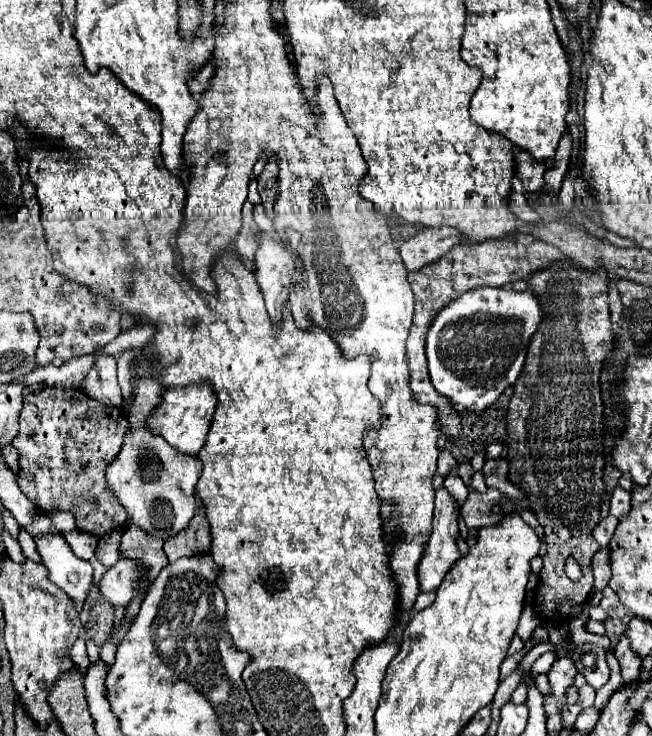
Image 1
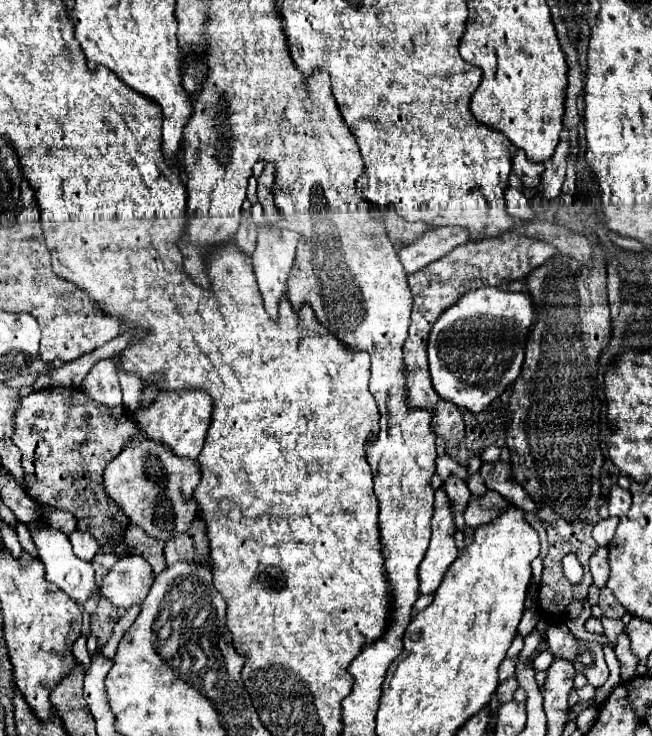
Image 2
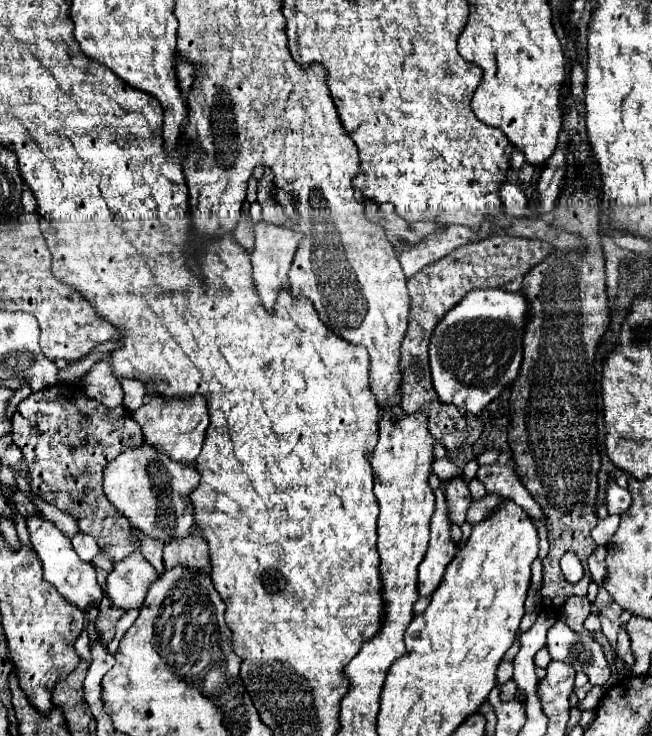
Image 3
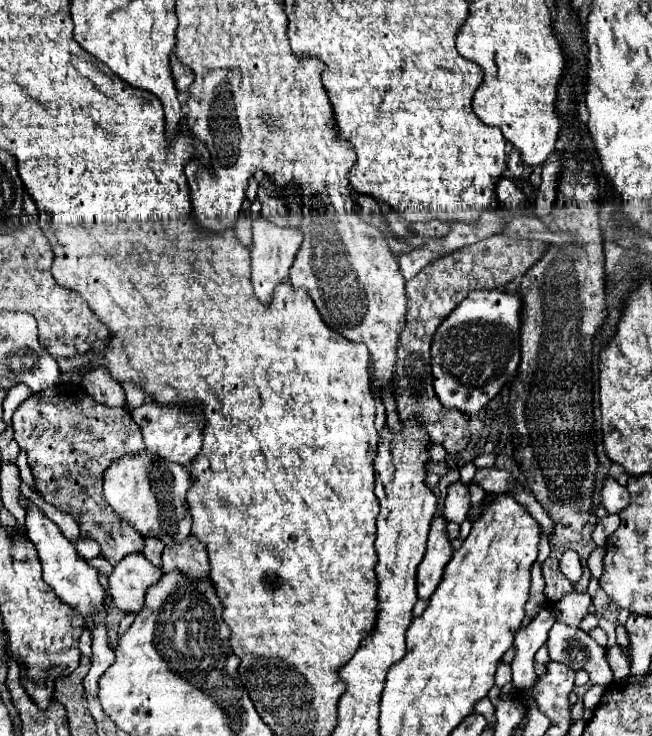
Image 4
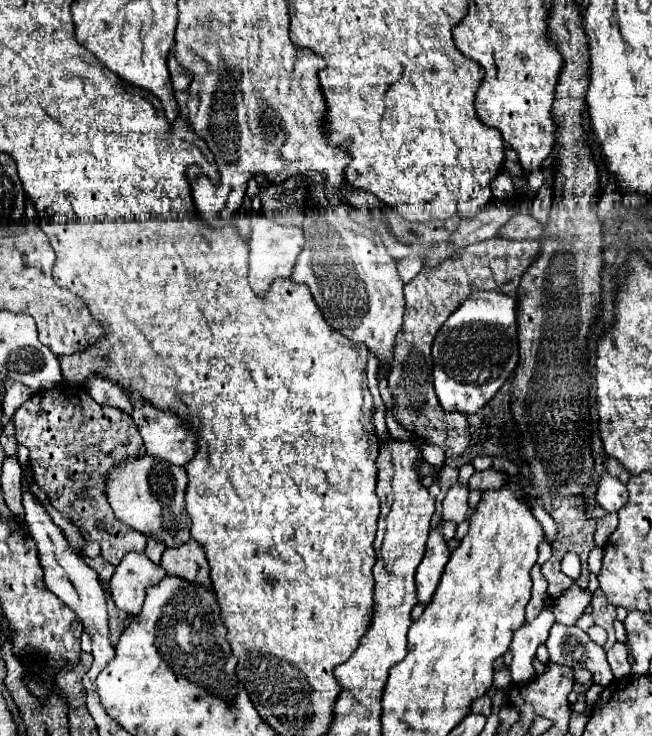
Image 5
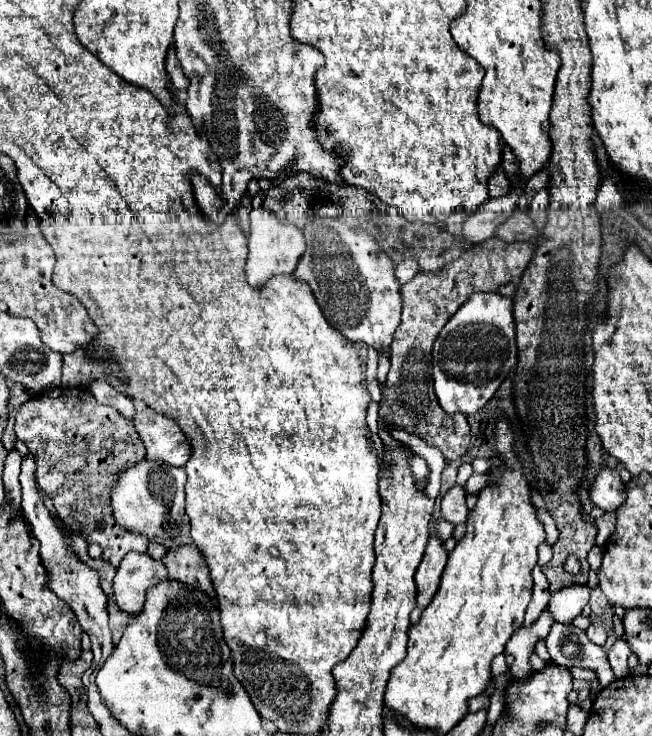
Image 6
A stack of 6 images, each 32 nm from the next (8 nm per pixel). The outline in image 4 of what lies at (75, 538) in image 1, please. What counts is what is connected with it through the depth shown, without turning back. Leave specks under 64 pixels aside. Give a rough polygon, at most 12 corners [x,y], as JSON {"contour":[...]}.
{"contour":[[82,538],[74,544],[84,560],[96,558],[100,546],[94,540]]}

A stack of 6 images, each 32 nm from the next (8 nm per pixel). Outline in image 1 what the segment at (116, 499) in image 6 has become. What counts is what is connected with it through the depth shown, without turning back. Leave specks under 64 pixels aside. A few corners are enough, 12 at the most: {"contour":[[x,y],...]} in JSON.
{"contour":[[140,378],[132,432],[106,482],[136,526],[168,540],[196,514],[200,460],[148,434],[162,386]]}

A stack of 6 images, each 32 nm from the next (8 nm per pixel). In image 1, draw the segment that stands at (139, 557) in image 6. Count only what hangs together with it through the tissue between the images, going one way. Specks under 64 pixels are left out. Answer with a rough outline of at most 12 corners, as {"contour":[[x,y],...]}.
{"contour":[[120,558],[100,582],[114,606],[128,606],[150,586],[142,560]]}

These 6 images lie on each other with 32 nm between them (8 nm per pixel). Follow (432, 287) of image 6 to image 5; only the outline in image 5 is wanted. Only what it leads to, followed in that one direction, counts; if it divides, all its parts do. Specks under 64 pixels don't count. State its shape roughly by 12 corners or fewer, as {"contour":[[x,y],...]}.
{"contour":[[540,242],[460,248],[404,284],[388,388],[392,414],[446,458],[468,420],[434,394],[430,348],[478,290],[520,278]]}

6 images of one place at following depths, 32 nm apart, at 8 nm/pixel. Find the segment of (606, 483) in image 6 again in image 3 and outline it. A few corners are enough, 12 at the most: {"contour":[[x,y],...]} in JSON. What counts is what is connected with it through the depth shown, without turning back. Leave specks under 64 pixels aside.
{"contour":[[614,480],[606,488],[606,508],[622,514],[632,498],[626,488]]}

